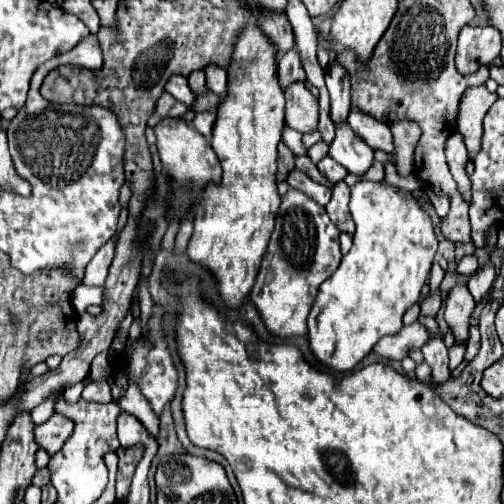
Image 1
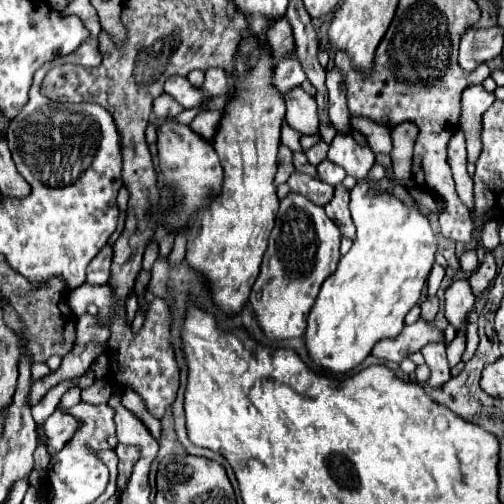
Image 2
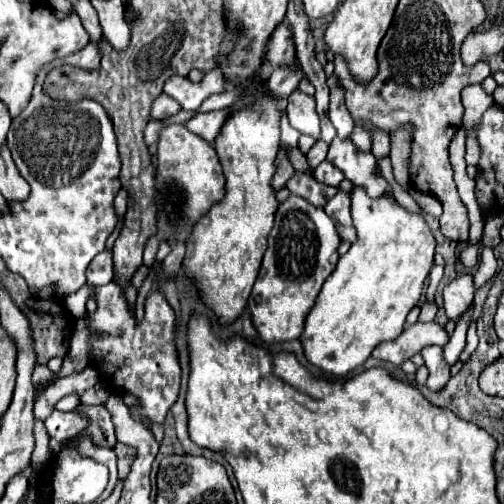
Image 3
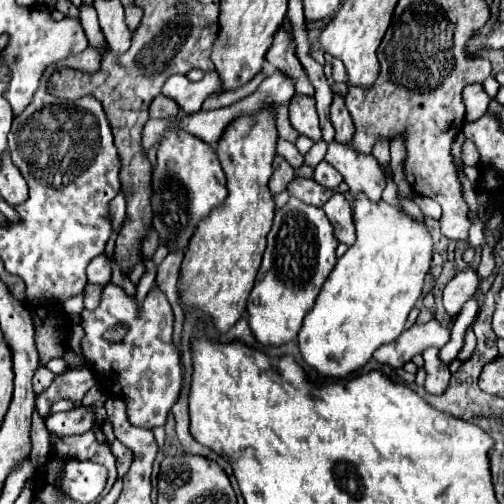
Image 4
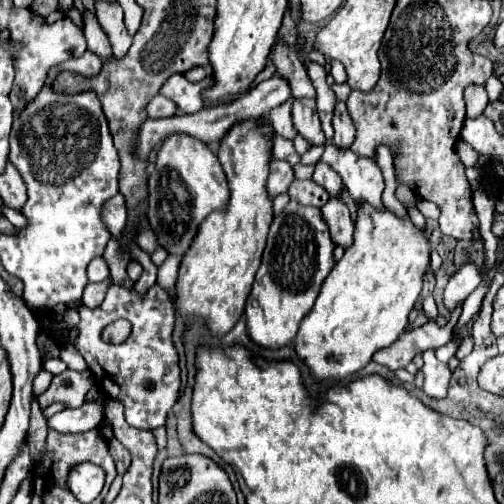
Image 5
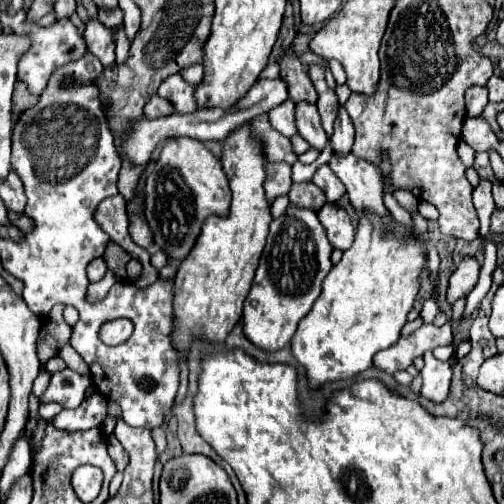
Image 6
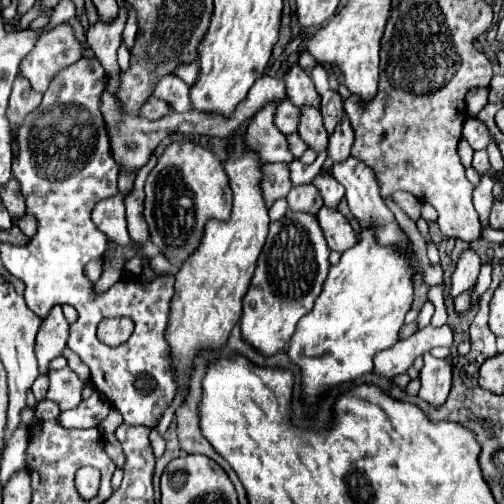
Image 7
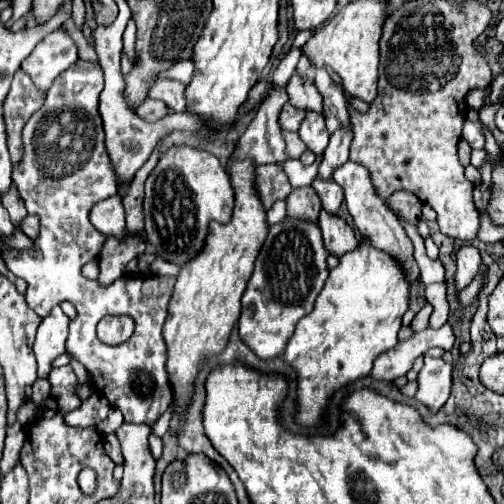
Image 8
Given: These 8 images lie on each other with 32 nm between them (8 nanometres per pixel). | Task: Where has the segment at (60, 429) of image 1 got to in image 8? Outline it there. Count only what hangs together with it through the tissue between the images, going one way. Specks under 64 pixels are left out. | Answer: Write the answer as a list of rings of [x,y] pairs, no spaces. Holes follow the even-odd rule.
[[[94,392],[88,400],[80,404],[80,408],[64,414],[64,424],[70,424],[74,428],[92,428],[98,422],[102,422],[108,416],[108,412],[108,400],[100,392]]]

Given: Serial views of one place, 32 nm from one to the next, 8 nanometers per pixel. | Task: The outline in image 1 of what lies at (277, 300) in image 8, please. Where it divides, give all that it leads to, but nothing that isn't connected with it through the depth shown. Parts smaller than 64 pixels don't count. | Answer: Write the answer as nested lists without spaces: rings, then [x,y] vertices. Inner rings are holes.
[[[294,188],[282,196],[276,228],[270,236],[266,256],[262,258],[254,288],[250,292],[250,300],[258,308],[270,334],[288,338],[304,336],[308,332],[306,318],[312,310],[318,286],[332,276],[342,260],[338,236],[340,230],[328,218],[326,208],[310,200],[310,196]]]

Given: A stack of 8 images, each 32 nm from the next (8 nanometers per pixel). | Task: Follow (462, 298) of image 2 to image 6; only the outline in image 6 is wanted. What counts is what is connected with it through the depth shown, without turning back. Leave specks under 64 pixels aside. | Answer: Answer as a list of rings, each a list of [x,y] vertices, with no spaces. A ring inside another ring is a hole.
[[[464,258],[460,262],[458,270],[450,276],[450,284],[448,284],[448,290],[446,290],[446,302],[450,306],[458,298],[464,298],[474,290],[474,286],[478,284],[478,272],[480,272],[480,266],[474,258]]]

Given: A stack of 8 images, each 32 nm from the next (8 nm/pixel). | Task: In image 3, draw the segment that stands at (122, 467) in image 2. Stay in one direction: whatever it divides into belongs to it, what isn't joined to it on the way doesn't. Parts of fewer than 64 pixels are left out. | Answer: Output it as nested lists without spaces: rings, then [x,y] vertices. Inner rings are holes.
[[[120,442],[115,444],[113,450],[117,456],[118,478],[124,480],[128,476],[131,465],[137,457],[136,450]]]

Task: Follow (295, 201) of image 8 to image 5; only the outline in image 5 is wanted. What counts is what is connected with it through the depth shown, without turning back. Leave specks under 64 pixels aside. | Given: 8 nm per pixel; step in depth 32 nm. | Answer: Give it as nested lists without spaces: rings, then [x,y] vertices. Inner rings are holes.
[[[294,180],[290,184],[288,190],[290,198],[298,200],[300,204],[310,204],[316,208],[322,208],[328,202],[328,192],[324,192],[324,188],[320,188],[314,180]]]

